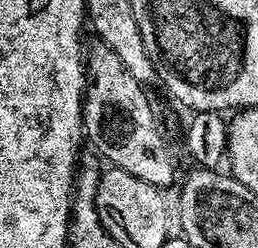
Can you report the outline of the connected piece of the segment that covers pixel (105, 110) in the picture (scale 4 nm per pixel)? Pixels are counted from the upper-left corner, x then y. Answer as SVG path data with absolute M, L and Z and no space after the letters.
M101 40L94 42L95 46L85 53L85 88L83 91L83 127L88 142L92 141L94 152L104 162L110 163L121 171L129 171L129 175L137 175L137 179L145 179L145 183L160 187L174 186L175 176L179 173L179 165L175 162L175 153L155 118L155 109L147 98L144 82L133 79L129 71L125 71L125 63L113 55L111 48Z

